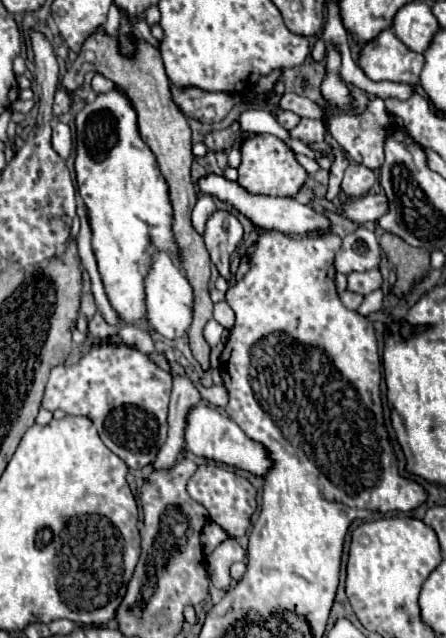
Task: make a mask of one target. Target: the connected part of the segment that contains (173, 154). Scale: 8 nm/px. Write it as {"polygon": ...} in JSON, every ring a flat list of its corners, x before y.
{"polygon":[[97,30,93,34,83,50,79,52,77,60,71,64,69,72,63,78,63,90,73,92,75,88,81,86,83,76,87,72,99,72,107,80,115,84,115,88,127,96,131,102,133,110,137,112,137,124,139,124,139,134,145,140,145,144,151,148,151,152,157,158,157,164,169,182,169,194,175,210,173,218,173,232,177,234,177,244,181,246,181,266,185,270,185,276,189,278,189,284,193,286,195,292,195,308,193,308,193,324,189,328,189,346,193,350,193,356,203,368,209,368,209,344,203,338,203,328,209,322,209,276,211,276,211,260,209,252,205,248,205,242,199,232,191,226,191,210,197,202,197,192,191,182,191,164,193,164,193,154,191,154,191,128,187,124,187,118,181,114,181,110,175,106,169,94,169,78,163,68,163,60,159,50,149,46,143,40,137,42,137,54,135,58,121,58,117,50,117,38,109,38,103,30]]}

